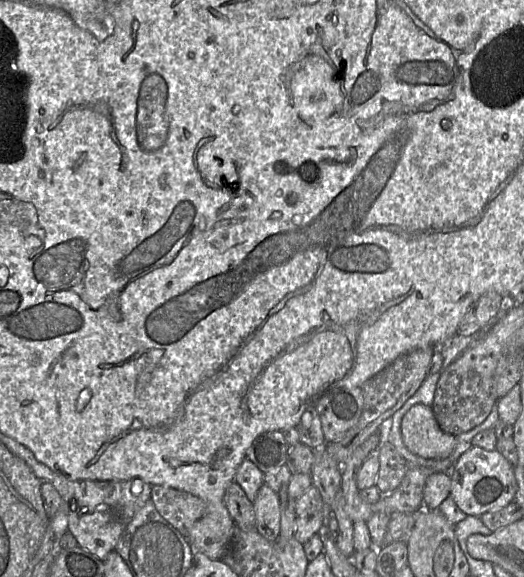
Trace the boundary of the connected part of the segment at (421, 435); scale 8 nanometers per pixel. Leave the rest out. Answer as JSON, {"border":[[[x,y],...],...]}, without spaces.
{"border":[[[413,405],[401,421],[402,440],[414,455],[426,459],[444,459],[451,455],[456,436],[444,432],[435,419],[432,407]]]}

